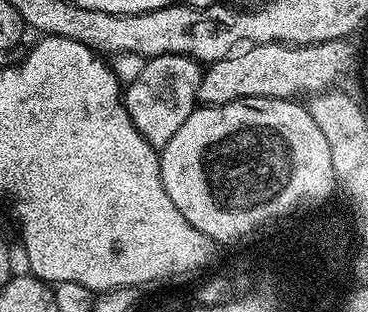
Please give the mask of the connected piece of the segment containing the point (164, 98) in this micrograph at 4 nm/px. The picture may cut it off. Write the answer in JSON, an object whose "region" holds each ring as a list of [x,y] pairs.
{"region":[[[165,54],[146,60],[140,76],[129,82],[124,90],[126,111],[136,132],[148,140],[148,144],[161,148],[176,136],[180,124],[188,120],[198,102],[198,85],[203,67],[183,54]]]}

